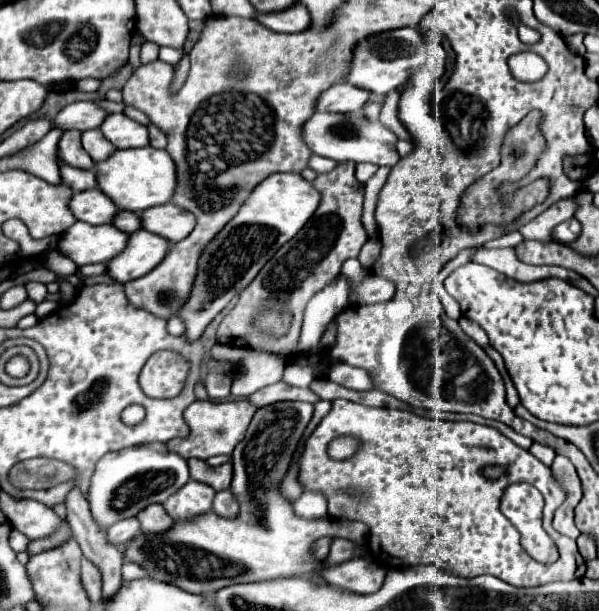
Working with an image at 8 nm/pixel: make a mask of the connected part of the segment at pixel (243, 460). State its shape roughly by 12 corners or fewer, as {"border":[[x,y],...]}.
{"border":[[310,402],[256,410],[232,454],[234,518],[140,532],[124,560],[190,594],[310,576],[360,522],[282,494]]}

